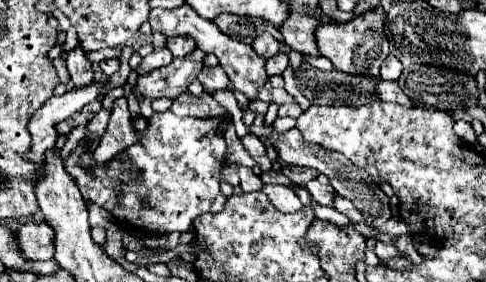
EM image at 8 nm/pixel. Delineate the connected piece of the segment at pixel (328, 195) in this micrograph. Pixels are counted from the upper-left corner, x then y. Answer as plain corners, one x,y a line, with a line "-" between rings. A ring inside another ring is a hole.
310,180
310,182
304,182
300,186
310,192
310,196
312,196
314,202
318,202
322,206
334,206
336,192
334,192
332,186
322,186
318,180

